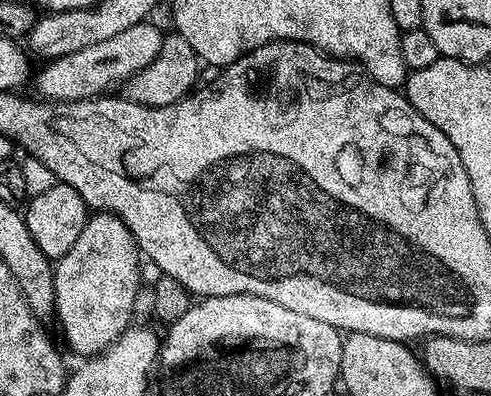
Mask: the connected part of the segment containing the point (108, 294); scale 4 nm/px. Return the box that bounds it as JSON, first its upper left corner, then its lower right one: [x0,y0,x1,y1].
[53,211,142,359]

